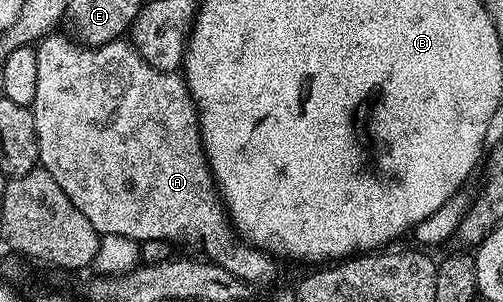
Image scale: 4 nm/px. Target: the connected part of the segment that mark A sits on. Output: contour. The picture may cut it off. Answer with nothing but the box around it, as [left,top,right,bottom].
[30,30,276,286]

